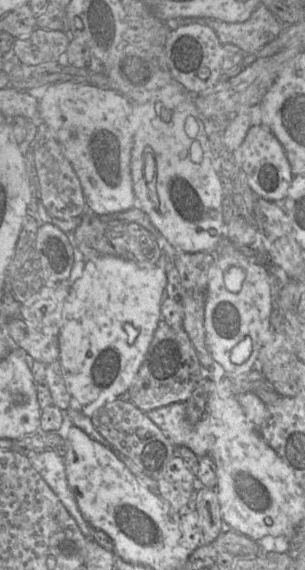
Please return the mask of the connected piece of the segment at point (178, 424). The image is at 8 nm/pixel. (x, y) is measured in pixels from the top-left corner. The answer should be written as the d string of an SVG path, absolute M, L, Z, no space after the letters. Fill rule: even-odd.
M175 402L146 414L175 446L186 446L198 457L212 457L214 438L209 435L208 418L204 415L196 424L191 424L186 418L186 402Z

